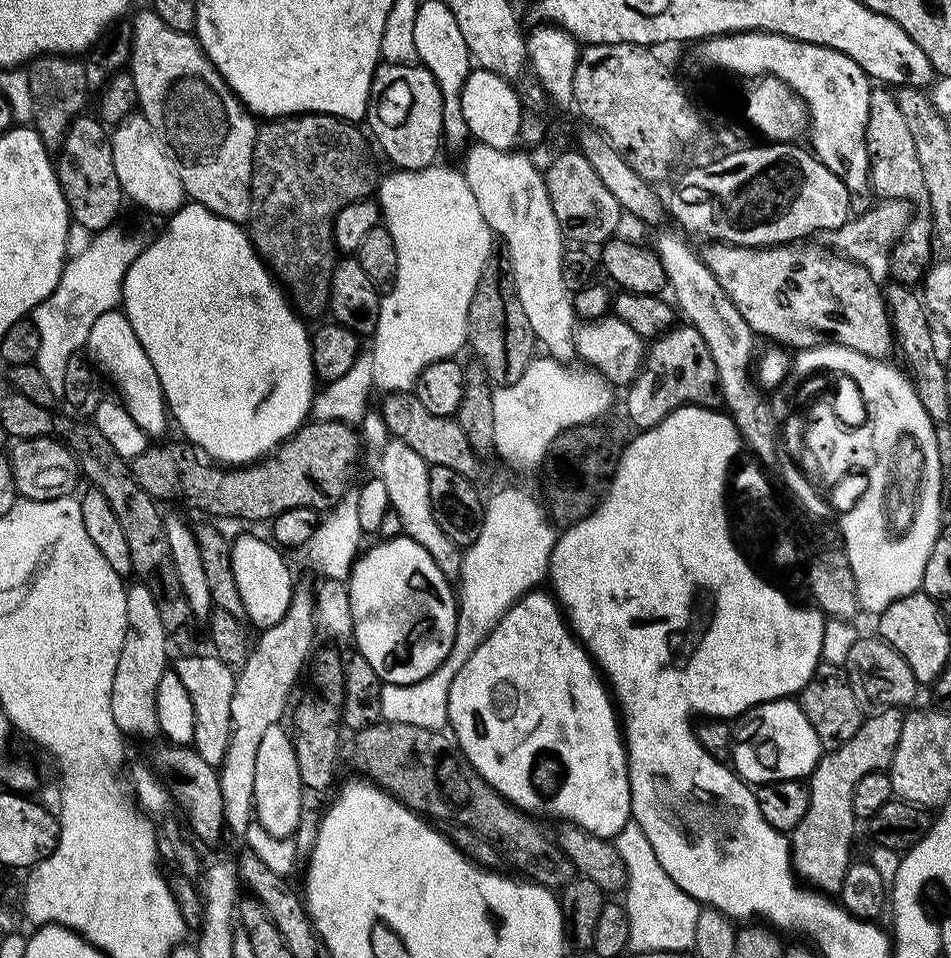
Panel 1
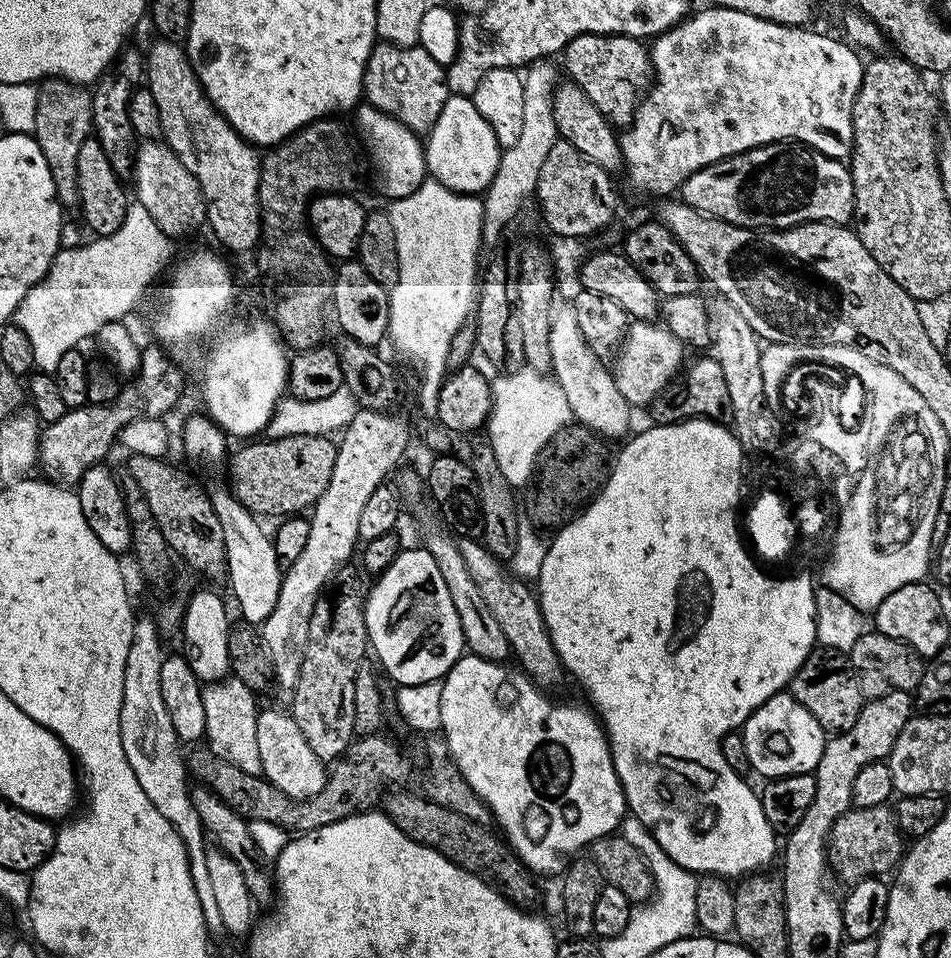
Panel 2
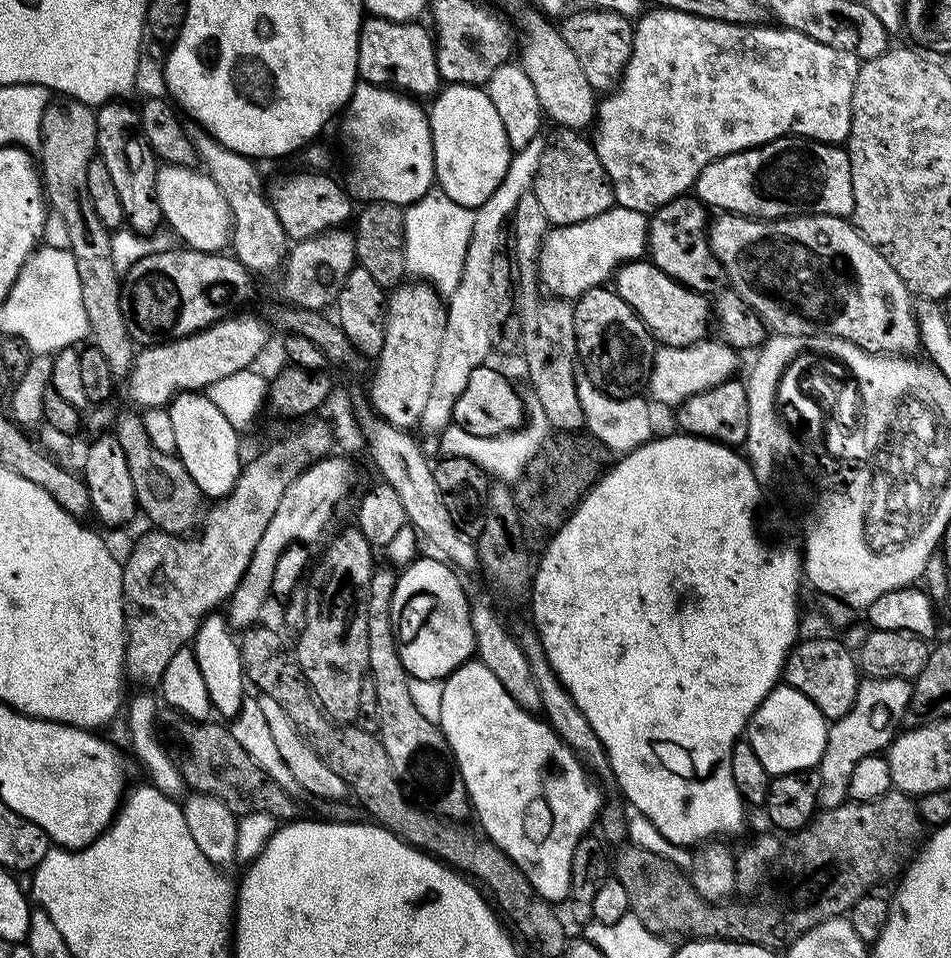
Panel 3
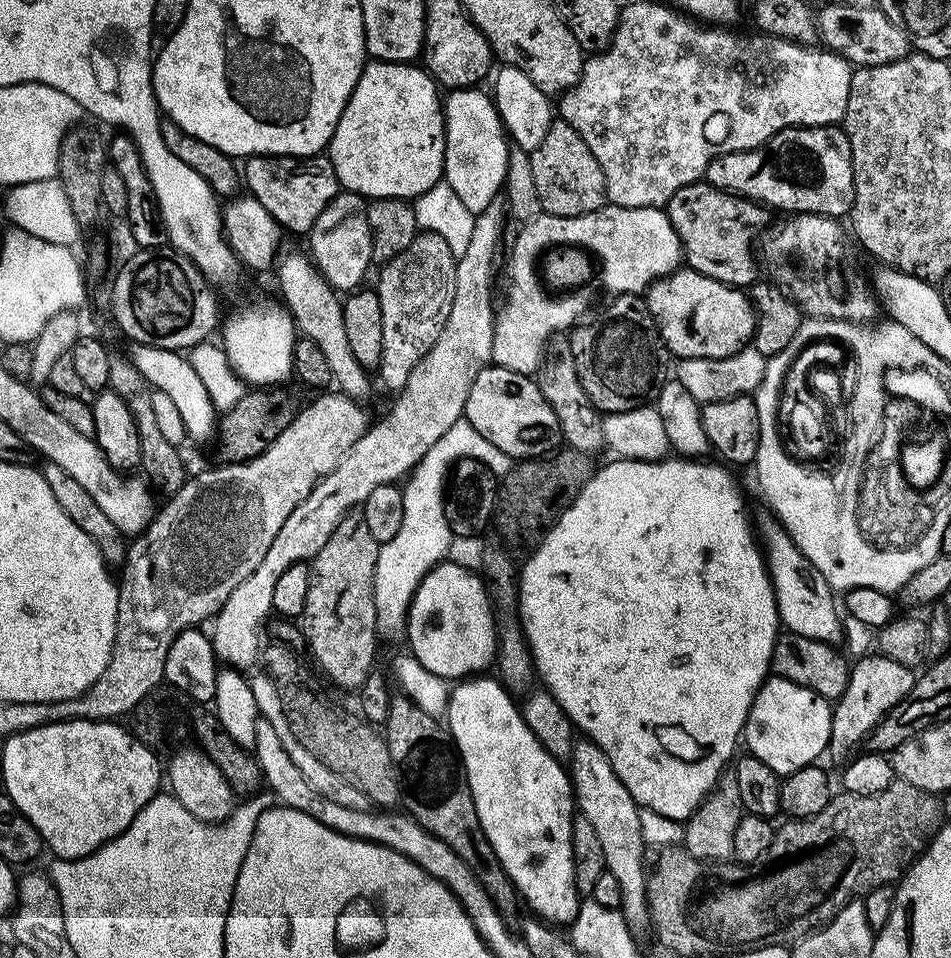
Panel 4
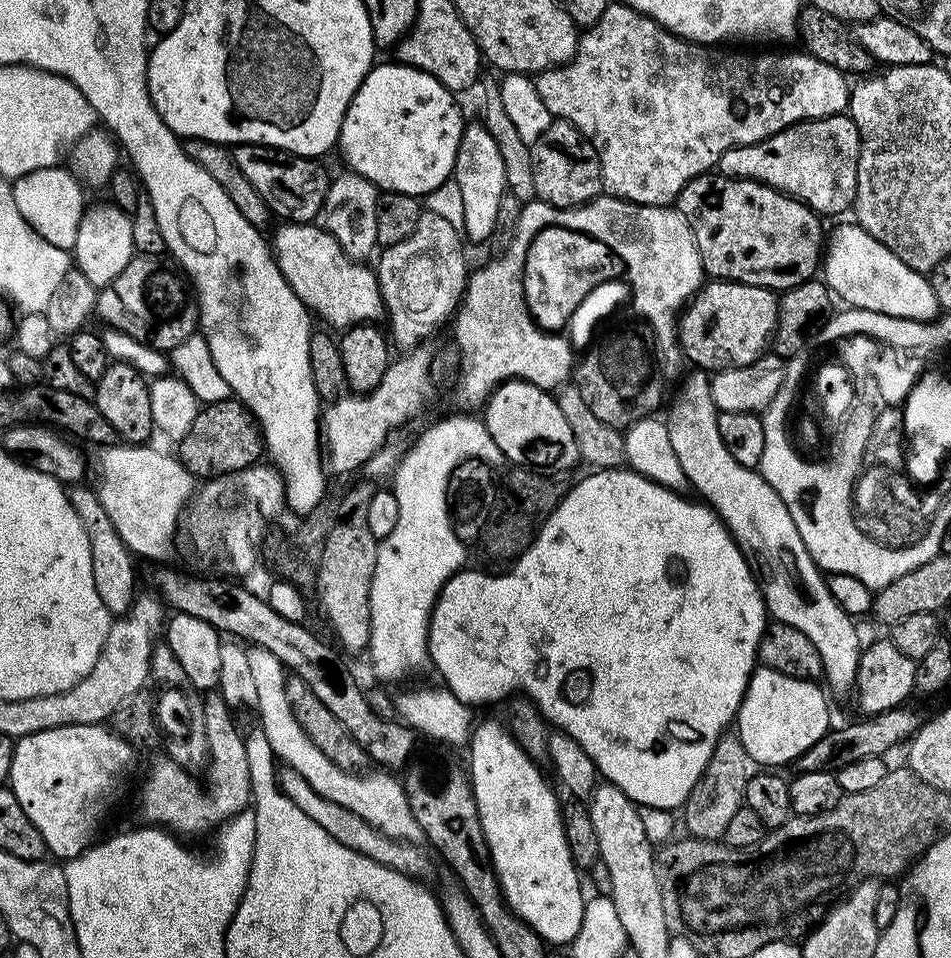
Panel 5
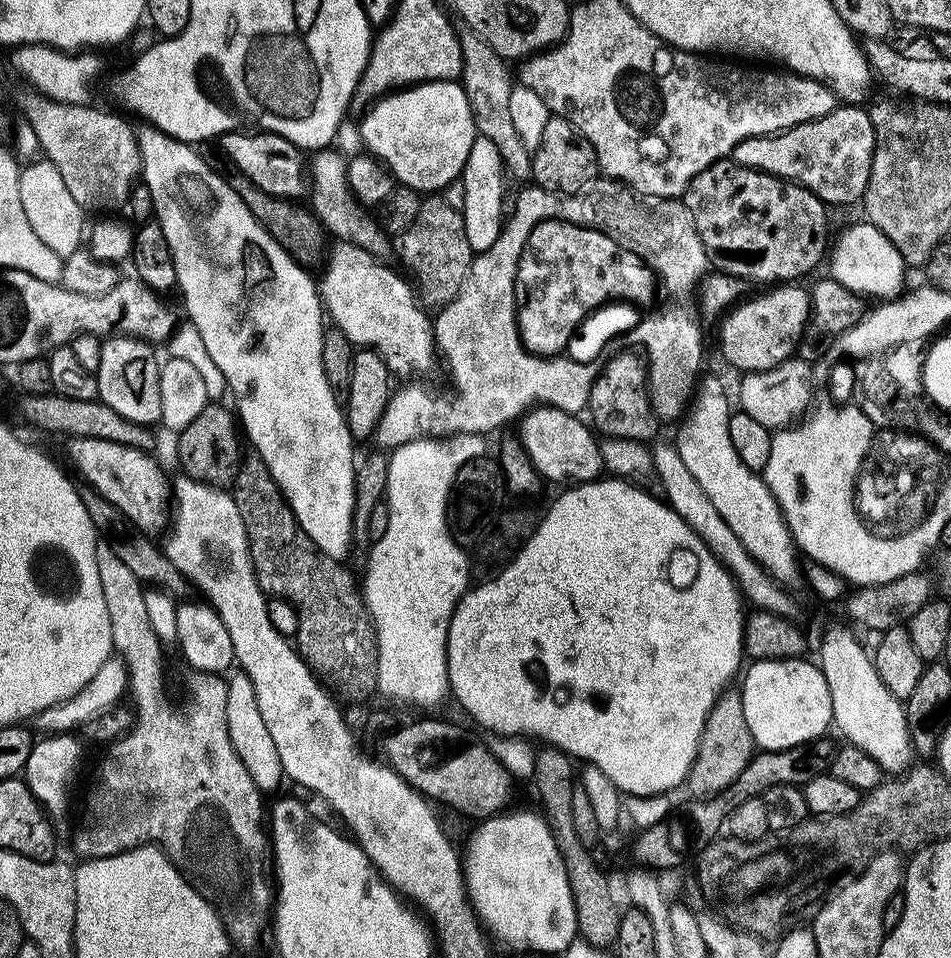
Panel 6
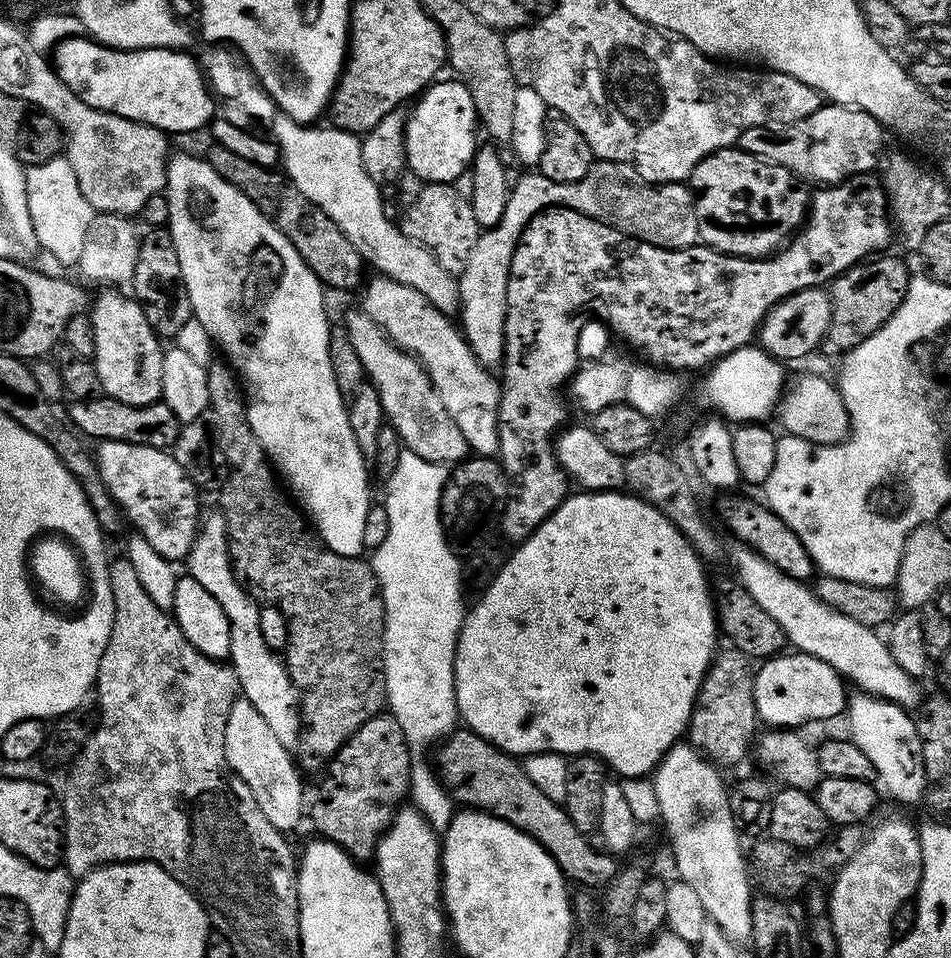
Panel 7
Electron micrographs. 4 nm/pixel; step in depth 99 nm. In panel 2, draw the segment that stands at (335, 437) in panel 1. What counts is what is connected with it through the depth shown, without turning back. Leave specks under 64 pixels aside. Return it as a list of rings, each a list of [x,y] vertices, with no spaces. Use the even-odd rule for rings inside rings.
[[[314,434],[262,439],[264,438],[245,443],[248,444],[245,448],[231,453],[227,461],[228,480],[232,483],[228,483],[231,493],[243,507],[260,518],[287,518],[311,509],[312,505],[318,502],[318,498],[322,498],[326,486],[330,486],[337,441],[328,436]],[[256,442],[257,444],[252,444]]]

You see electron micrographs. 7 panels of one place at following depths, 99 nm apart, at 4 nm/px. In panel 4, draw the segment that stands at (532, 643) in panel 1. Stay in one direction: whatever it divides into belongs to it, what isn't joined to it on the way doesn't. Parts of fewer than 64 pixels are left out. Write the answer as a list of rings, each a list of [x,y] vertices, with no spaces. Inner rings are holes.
[[[464,678],[459,681],[449,691],[448,694],[448,711],[446,713],[446,727],[452,734],[452,740],[456,743],[460,756],[464,759],[464,769],[466,770],[466,778],[470,782],[470,790],[474,798],[474,806],[478,810],[478,822],[482,822],[482,830],[486,834],[486,838],[490,838],[490,846],[494,846],[494,854],[498,854],[498,862],[502,862],[502,866],[506,870],[506,874],[514,882],[517,893],[522,897],[523,903],[533,908],[535,915],[545,922],[551,922],[556,926],[568,926],[575,920],[580,905],[582,903],[581,893],[576,890],[574,882],[574,862],[572,861],[572,818],[574,815],[574,797],[572,795],[572,781],[570,772],[561,761],[553,758],[553,756],[545,750],[542,742],[538,742],[538,738],[534,738],[534,734],[530,730],[530,726],[526,726],[521,709],[510,695],[507,688],[500,683],[499,679],[480,680],[484,678]]]

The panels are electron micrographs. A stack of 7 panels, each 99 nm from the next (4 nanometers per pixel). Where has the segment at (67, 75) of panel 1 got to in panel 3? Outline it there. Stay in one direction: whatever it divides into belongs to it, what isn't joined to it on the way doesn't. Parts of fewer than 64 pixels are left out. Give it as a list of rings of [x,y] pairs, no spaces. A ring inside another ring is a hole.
[[[56,98],[48,103],[42,116],[42,130],[40,131],[40,146],[38,149],[38,171],[42,181],[42,187],[47,203],[55,212],[55,215],[66,222],[66,230],[70,233],[70,246],[68,250],[74,256],[75,265],[78,268],[78,277],[82,288],[82,301],[86,308],[86,318],[89,319],[91,343],[106,357],[106,363],[110,366],[110,374],[117,378],[127,377],[132,370],[132,364],[136,360],[138,351],[127,326],[124,324],[124,315],[120,305],[121,275],[114,266],[114,258],[111,257],[111,240],[113,233],[102,222],[98,222],[98,214],[94,210],[94,202],[90,202],[90,189],[86,187],[86,170],[96,155],[96,114],[93,105],[84,104],[81,100],[71,98]]]

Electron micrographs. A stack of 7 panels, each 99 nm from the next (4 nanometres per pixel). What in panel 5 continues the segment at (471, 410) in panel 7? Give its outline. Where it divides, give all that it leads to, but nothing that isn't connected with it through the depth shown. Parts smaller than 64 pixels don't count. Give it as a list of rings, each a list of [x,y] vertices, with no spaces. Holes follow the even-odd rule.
[[[284,222],[279,226],[281,228],[278,229],[273,236],[270,236],[270,247],[276,257],[276,265],[279,266],[280,273],[284,275],[288,285],[294,290],[296,297],[298,297],[298,299],[300,299],[306,307],[308,307],[310,310],[313,310],[317,317],[320,315],[322,319],[326,320],[330,324],[333,324],[333,326],[336,327],[336,330],[343,330],[345,328],[351,328],[354,324],[366,324],[369,322],[379,321],[381,317],[385,315],[384,299],[382,298],[380,287],[376,281],[376,273],[371,267],[369,267],[367,263],[351,260],[342,250],[342,246],[338,246],[336,239],[333,238],[330,233],[327,232],[327,230],[324,229],[324,227],[322,227],[319,223],[309,222],[306,224],[293,224],[291,222]]]

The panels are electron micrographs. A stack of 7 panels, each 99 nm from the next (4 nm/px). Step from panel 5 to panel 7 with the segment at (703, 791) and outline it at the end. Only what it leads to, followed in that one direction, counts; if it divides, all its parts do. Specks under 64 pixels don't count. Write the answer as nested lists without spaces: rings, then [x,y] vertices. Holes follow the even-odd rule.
[[[724,646],[712,657],[712,665],[708,667],[704,681],[700,683],[686,736],[717,765],[738,763],[747,754],[751,742],[753,745],[757,735],[756,724],[758,725],[754,702],[755,681],[753,661],[736,648]]]

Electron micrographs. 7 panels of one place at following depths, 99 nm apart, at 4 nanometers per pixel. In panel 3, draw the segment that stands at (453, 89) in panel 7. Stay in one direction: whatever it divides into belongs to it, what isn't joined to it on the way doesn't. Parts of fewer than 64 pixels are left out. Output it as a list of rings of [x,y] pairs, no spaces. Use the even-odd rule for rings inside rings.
[[[360,82],[352,91],[348,107],[342,112],[344,121],[340,128],[348,147],[347,183],[357,201],[384,200],[407,206],[433,191],[436,167],[428,113],[416,104],[419,103],[413,97],[376,84]]]

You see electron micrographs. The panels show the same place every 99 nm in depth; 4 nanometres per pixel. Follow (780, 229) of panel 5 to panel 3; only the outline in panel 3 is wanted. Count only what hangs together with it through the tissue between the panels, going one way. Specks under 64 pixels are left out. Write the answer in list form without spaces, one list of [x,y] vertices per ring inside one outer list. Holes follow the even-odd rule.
[[[685,194],[666,202],[648,216],[647,259],[662,274],[676,280],[682,286],[701,294],[715,294],[725,287],[724,268],[716,261],[708,244],[710,212],[695,195]]]

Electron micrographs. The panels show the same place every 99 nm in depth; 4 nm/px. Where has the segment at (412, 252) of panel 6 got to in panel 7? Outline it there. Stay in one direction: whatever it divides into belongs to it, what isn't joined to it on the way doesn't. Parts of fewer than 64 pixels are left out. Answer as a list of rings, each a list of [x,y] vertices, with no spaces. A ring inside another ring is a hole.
[[[425,183],[418,198],[405,207],[402,213],[404,217],[399,217],[398,220],[400,229],[410,239],[417,240],[426,250],[432,252],[442,270],[458,274],[464,269],[466,258],[470,258],[470,250],[474,247],[474,242],[478,242],[482,229],[474,218],[471,200],[458,194],[455,183]]]

